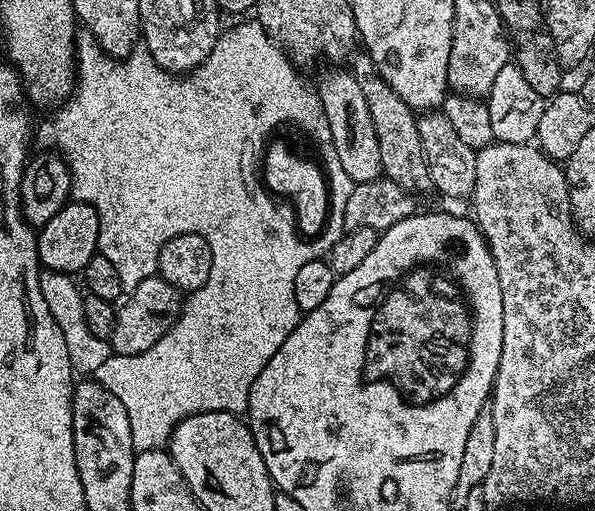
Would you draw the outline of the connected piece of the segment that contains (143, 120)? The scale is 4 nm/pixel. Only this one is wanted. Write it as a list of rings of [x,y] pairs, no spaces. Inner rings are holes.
[[[255,18],[241,20],[244,21],[234,25],[229,32],[228,29],[221,31],[214,50],[205,58],[203,64],[199,64],[198,67],[184,75],[173,75],[165,68],[158,67],[147,50],[133,50],[123,58],[110,56],[100,49],[96,39],[87,30],[81,31],[76,37],[76,82],[72,94],[53,111],[57,112],[53,114],[52,120],[44,120],[41,124],[39,121],[34,132],[35,143],[37,140],[42,146],[41,149],[55,149],[67,162],[72,175],[71,199],[82,204],[92,205],[98,214],[96,247],[99,255],[110,258],[114,270],[118,270],[118,282],[122,282],[125,293],[137,289],[138,282],[157,275],[158,254],[162,250],[162,246],[166,242],[170,242],[170,238],[182,234],[190,234],[193,238],[199,239],[201,236],[204,239],[201,241],[208,247],[212,255],[210,278],[206,278],[206,282],[199,290],[187,297],[182,308],[182,315],[171,330],[163,335],[154,346],[150,346],[148,350],[140,354],[118,355],[113,353],[110,358],[98,366],[98,370],[93,376],[95,383],[110,391],[110,394],[125,407],[126,416],[130,421],[132,448],[136,453],[145,452],[148,449],[164,448],[169,437],[172,436],[177,422],[199,412],[247,413],[250,390],[254,386],[258,374],[262,374],[266,362],[270,362],[270,358],[274,358],[274,354],[278,354],[278,346],[282,346],[282,342],[286,342],[286,338],[296,329],[296,325],[302,319],[302,313],[296,301],[296,279],[299,268],[306,266],[306,262],[321,259],[346,231],[344,215],[346,214],[346,202],[352,193],[353,182],[350,174],[346,174],[346,170],[342,170],[342,162],[338,162],[338,154],[334,150],[334,138],[330,138],[330,122],[326,122],[326,114],[320,101],[319,91],[313,85],[311,88],[296,73],[298,68],[292,57],[268,37],[259,20]],[[276,120],[296,120],[297,123],[303,124],[304,128],[308,128],[308,132],[312,136],[321,139],[323,155],[329,164],[327,170],[332,172],[330,179],[335,192],[333,204],[335,215],[332,217],[332,225],[328,228],[328,232],[324,233],[324,239],[315,243],[303,244],[301,240],[296,240],[295,236],[276,228],[271,221],[271,205],[268,204],[268,200],[264,200],[264,196],[260,196],[260,188],[256,188],[256,180],[252,180],[252,164],[256,164],[256,152],[260,152],[260,140],[264,140],[264,132],[268,132],[268,128],[272,128],[272,124],[276,124]]]

